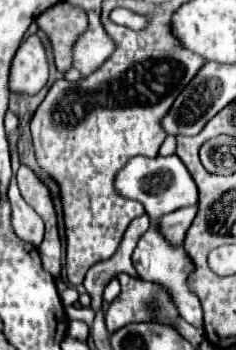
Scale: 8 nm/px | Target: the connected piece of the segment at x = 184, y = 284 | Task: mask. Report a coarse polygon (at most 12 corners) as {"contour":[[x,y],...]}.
{"contour":[[159,222],[139,238],[133,266],[167,290],[179,316],[203,328],[201,302],[189,288],[195,270],[183,244]]}

